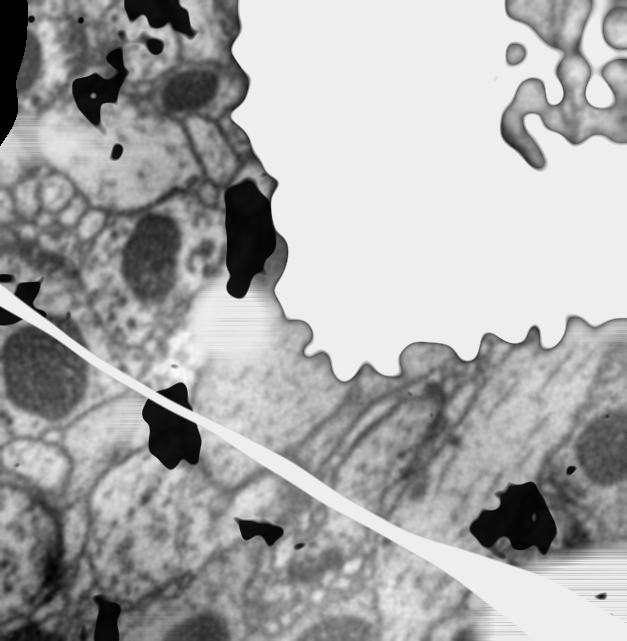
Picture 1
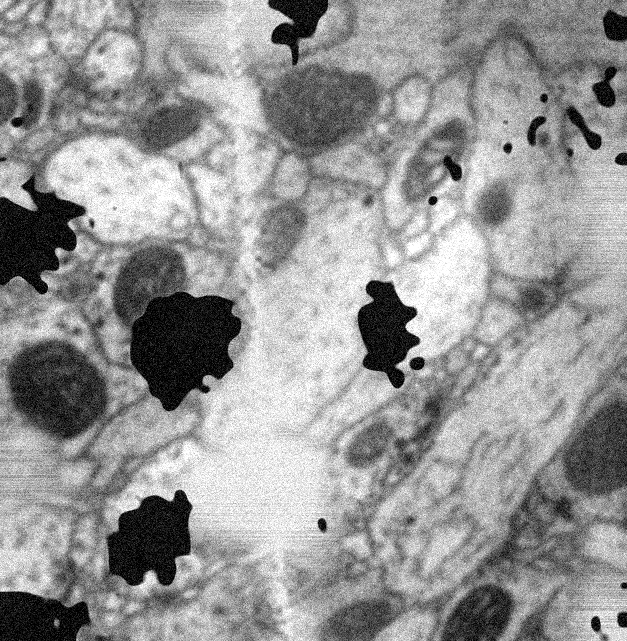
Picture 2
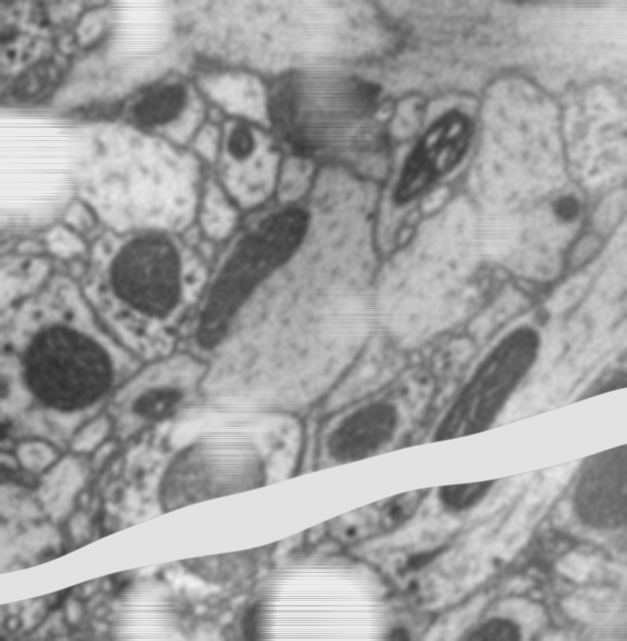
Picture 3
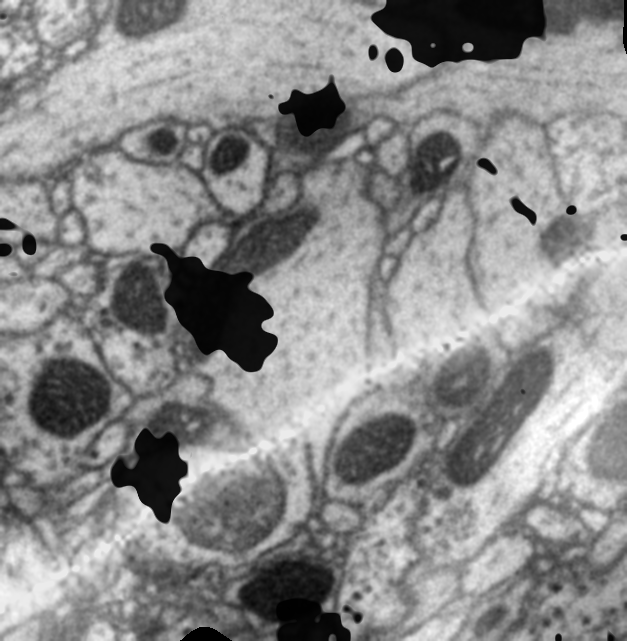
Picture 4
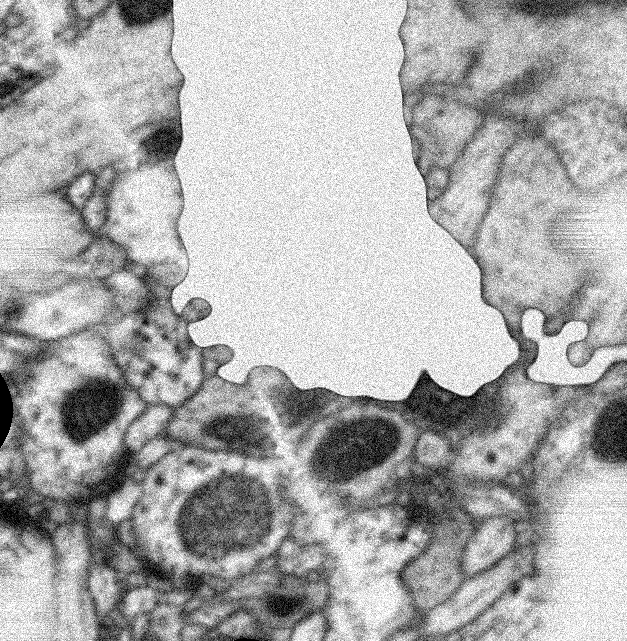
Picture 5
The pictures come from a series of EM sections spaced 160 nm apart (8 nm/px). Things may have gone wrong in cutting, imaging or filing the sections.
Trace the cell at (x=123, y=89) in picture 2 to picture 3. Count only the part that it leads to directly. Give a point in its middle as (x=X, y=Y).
(x=96, y=25)

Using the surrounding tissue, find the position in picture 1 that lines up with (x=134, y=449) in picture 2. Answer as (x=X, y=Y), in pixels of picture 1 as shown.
(x=131, y=439)

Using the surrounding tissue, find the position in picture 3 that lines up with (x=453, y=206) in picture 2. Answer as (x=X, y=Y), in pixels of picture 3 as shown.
(x=449, y=199)

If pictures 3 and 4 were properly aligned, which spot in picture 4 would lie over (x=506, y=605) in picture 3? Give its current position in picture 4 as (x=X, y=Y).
(x=511, y=576)

